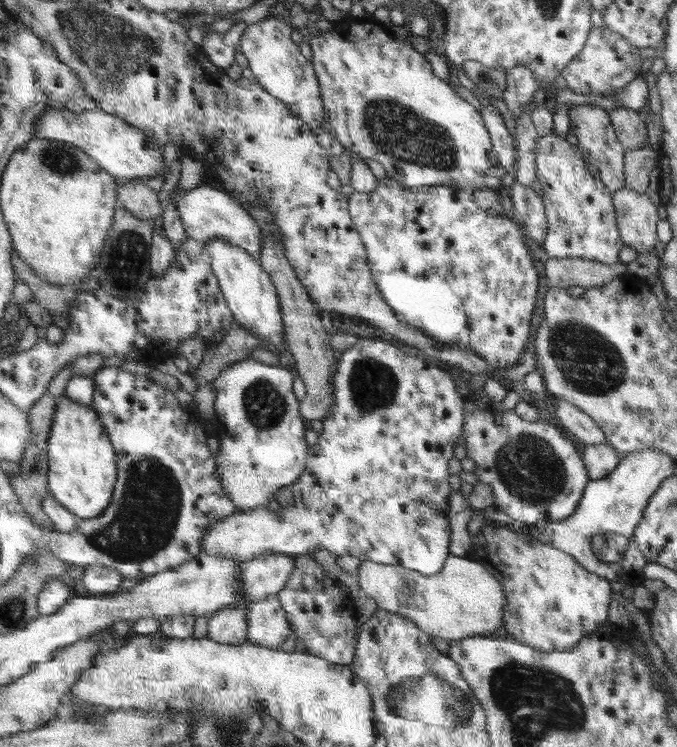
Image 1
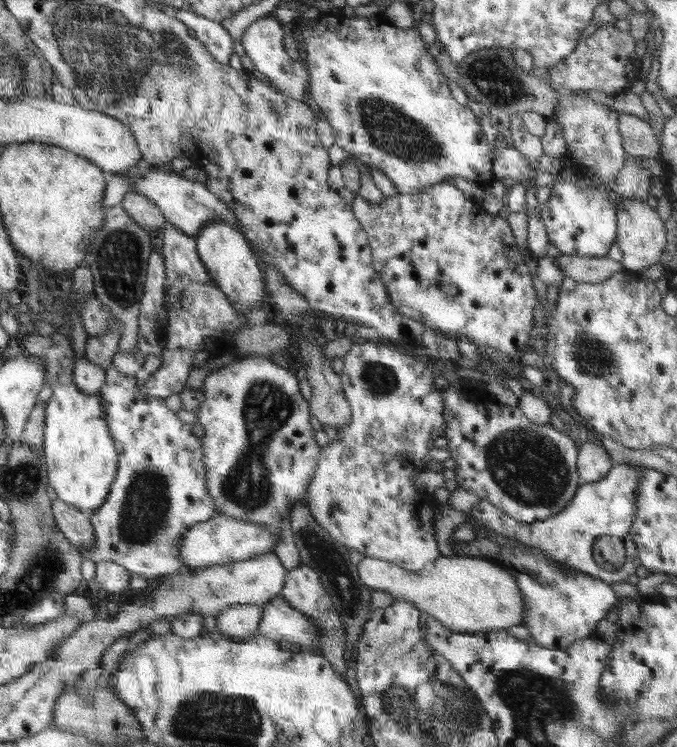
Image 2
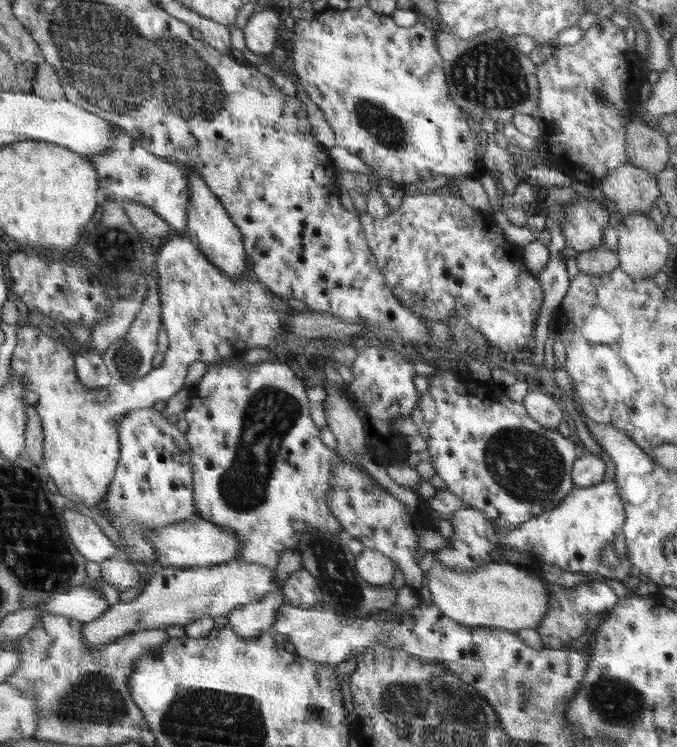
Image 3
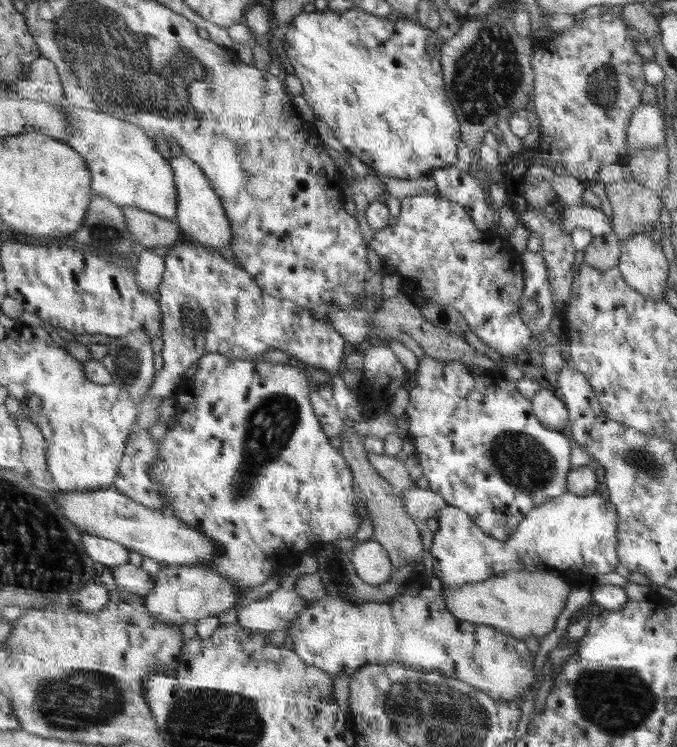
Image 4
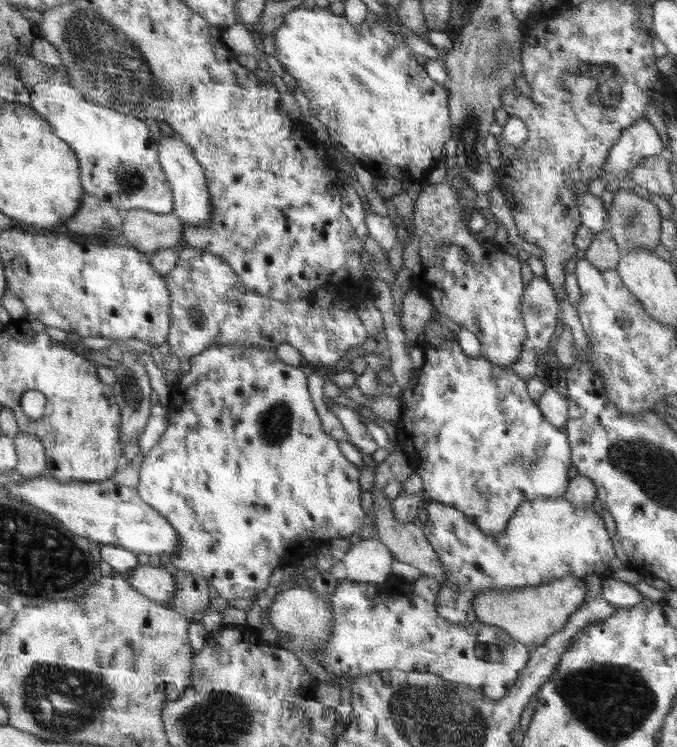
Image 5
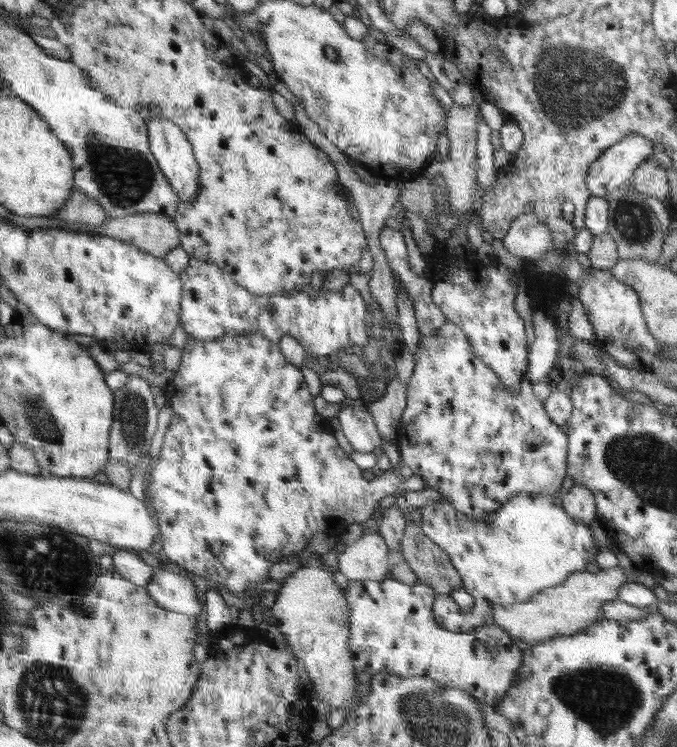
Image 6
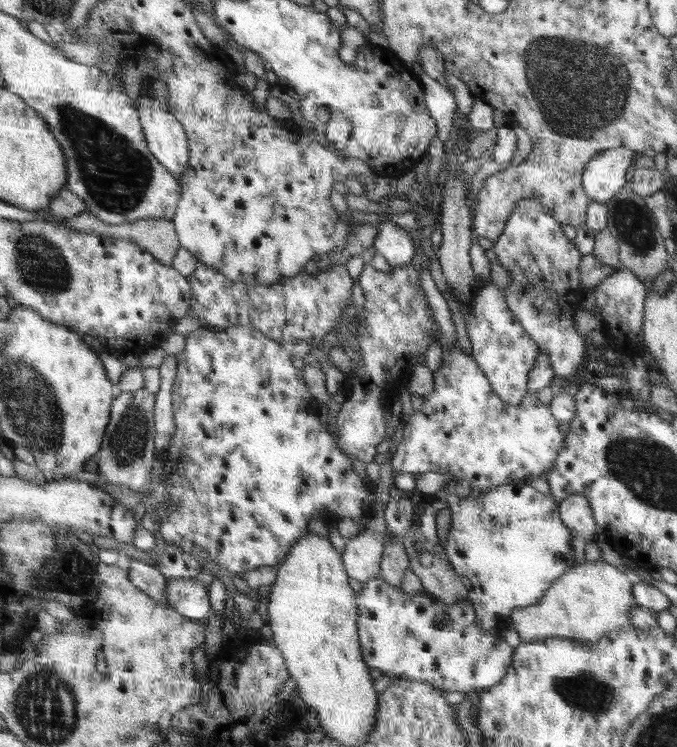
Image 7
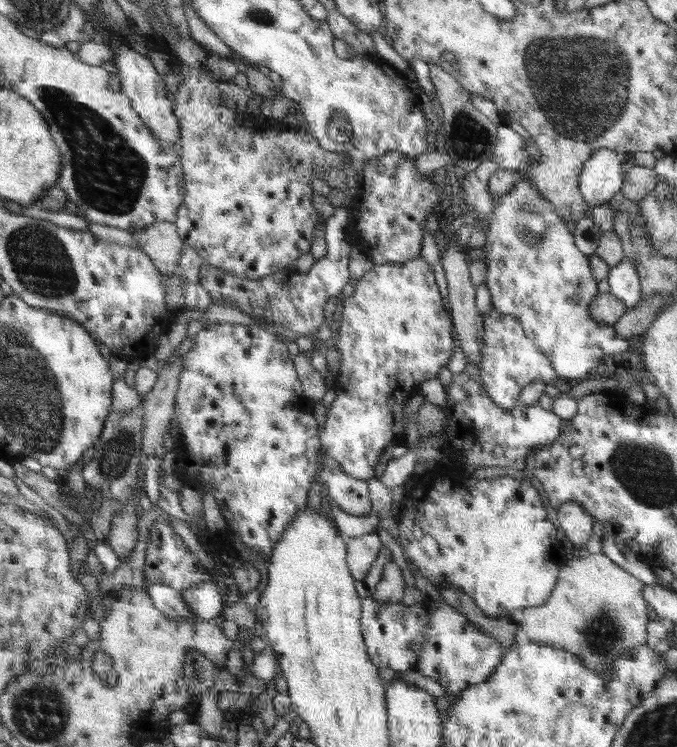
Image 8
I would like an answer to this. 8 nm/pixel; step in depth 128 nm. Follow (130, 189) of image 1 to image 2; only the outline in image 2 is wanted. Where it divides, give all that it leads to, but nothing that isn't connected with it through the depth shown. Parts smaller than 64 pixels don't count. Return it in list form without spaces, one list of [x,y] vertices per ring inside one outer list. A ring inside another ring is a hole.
[[[129,190],[122,197],[123,200],[120,204],[144,231],[152,233],[156,230],[162,230],[166,218],[152,199],[132,190]]]

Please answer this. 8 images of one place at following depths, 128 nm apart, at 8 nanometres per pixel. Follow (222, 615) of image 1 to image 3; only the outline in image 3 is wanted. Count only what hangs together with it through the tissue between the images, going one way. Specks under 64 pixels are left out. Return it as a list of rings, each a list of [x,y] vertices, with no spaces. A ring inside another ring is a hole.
[[[281,590],[275,591],[274,593],[269,593],[264,600],[256,602],[253,604],[243,605],[238,607],[235,610],[232,610],[232,613],[229,613],[227,616],[230,619],[228,625],[232,630],[234,630],[236,635],[245,638],[258,637],[260,634],[263,634],[265,631],[272,630],[272,623],[276,621],[276,612],[281,606],[281,602],[286,602],[285,597]]]

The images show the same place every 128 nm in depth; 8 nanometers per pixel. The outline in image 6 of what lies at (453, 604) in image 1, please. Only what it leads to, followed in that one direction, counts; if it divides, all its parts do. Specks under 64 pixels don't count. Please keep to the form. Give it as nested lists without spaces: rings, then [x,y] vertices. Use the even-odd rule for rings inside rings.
[[[379,533],[363,534],[357,541],[343,547],[338,556],[339,572],[350,581],[382,581],[390,575],[388,550],[391,542],[386,542]],[[616,567],[601,569],[592,574],[588,571],[573,573],[560,585],[536,593],[527,602],[503,606],[495,604],[491,608],[491,618],[496,625],[507,630],[512,639],[530,646],[547,642],[555,637],[568,637],[582,632],[588,626],[602,620],[600,610],[606,602],[617,600],[619,589],[627,583],[625,570]]]

